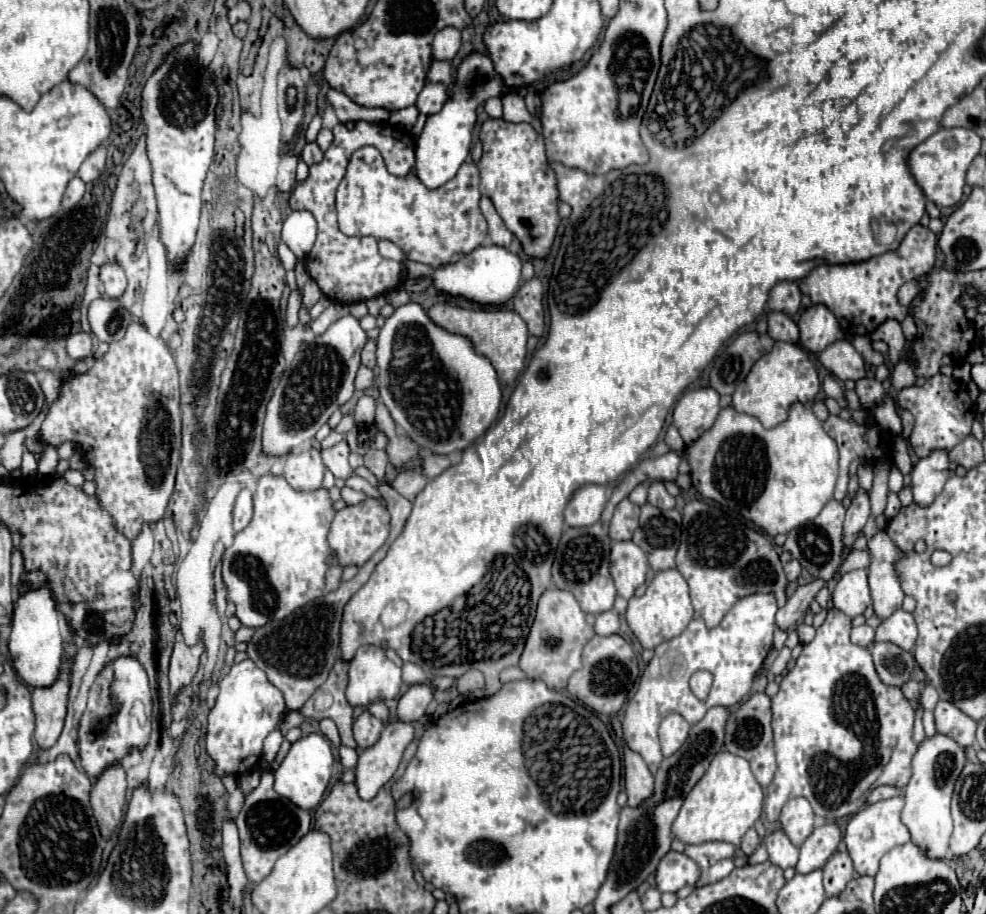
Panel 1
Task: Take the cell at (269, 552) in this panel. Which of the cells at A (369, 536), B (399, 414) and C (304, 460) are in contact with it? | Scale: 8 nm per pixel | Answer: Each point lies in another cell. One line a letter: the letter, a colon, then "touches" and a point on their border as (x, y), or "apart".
A: touches (328, 532)
B: apart
C: touches (299, 489)

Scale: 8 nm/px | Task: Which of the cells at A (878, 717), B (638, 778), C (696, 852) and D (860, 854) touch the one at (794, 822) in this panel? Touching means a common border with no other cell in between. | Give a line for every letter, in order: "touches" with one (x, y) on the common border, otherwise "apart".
A: touches (795, 797)
B: apart
C: apart
D: apart

